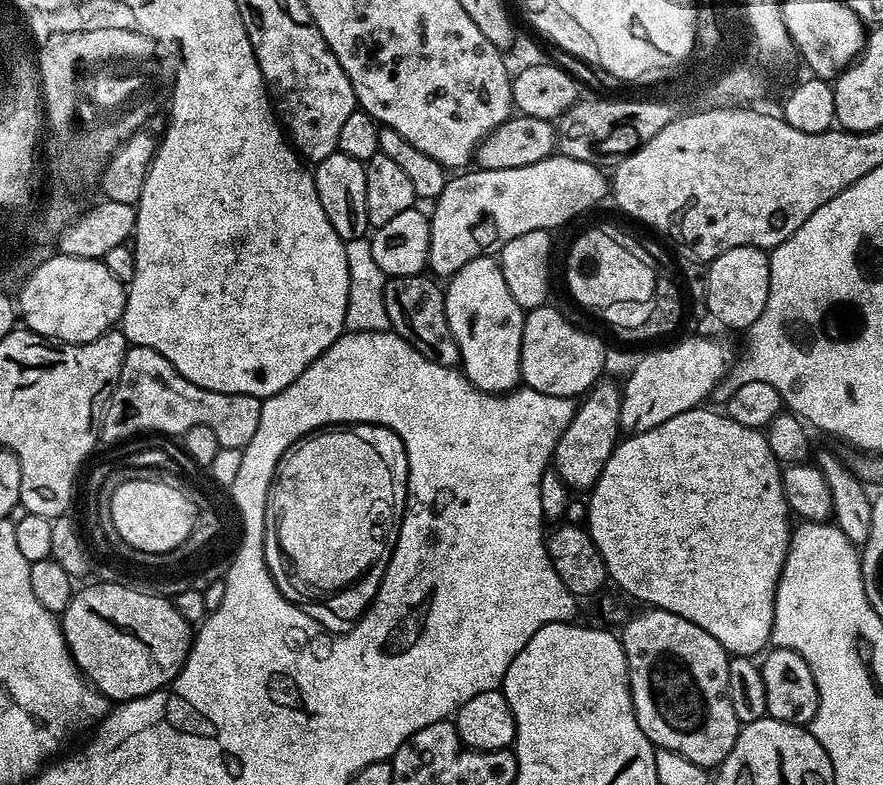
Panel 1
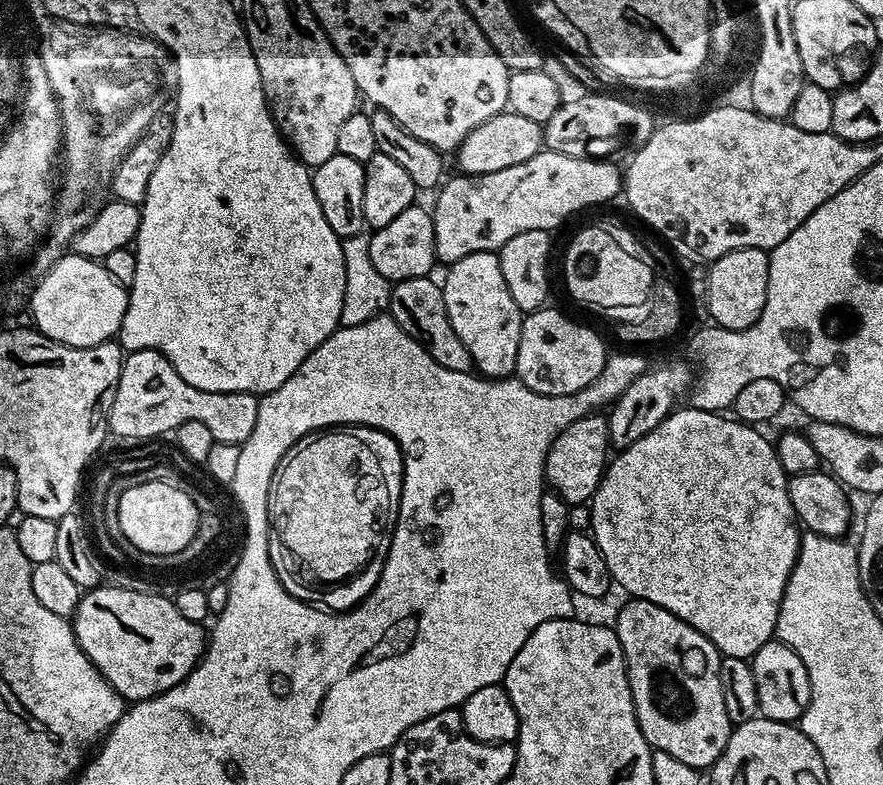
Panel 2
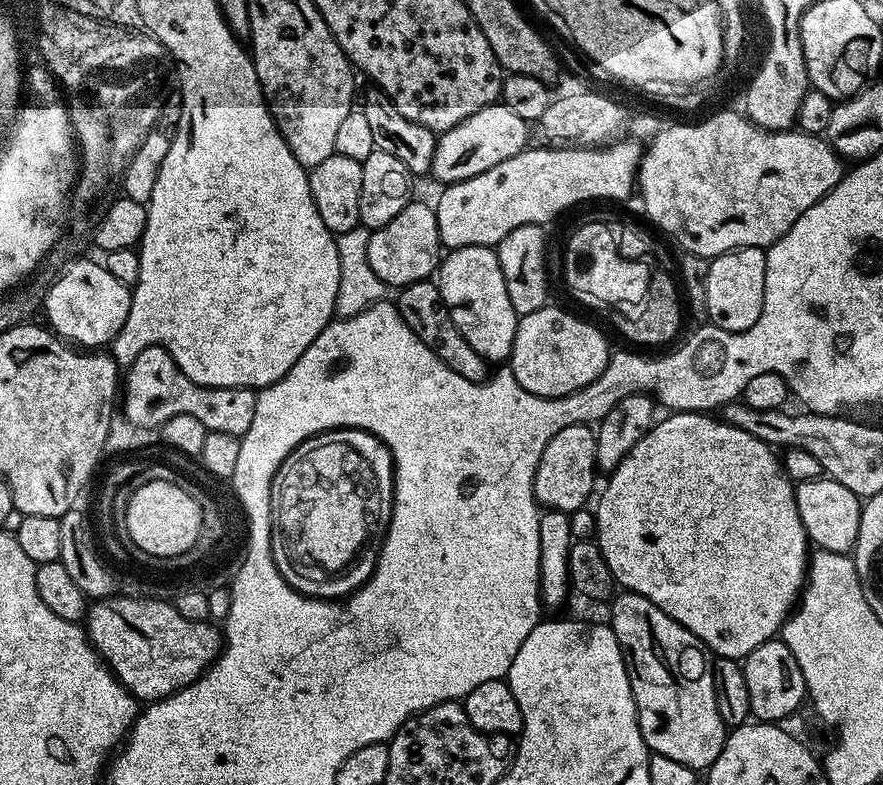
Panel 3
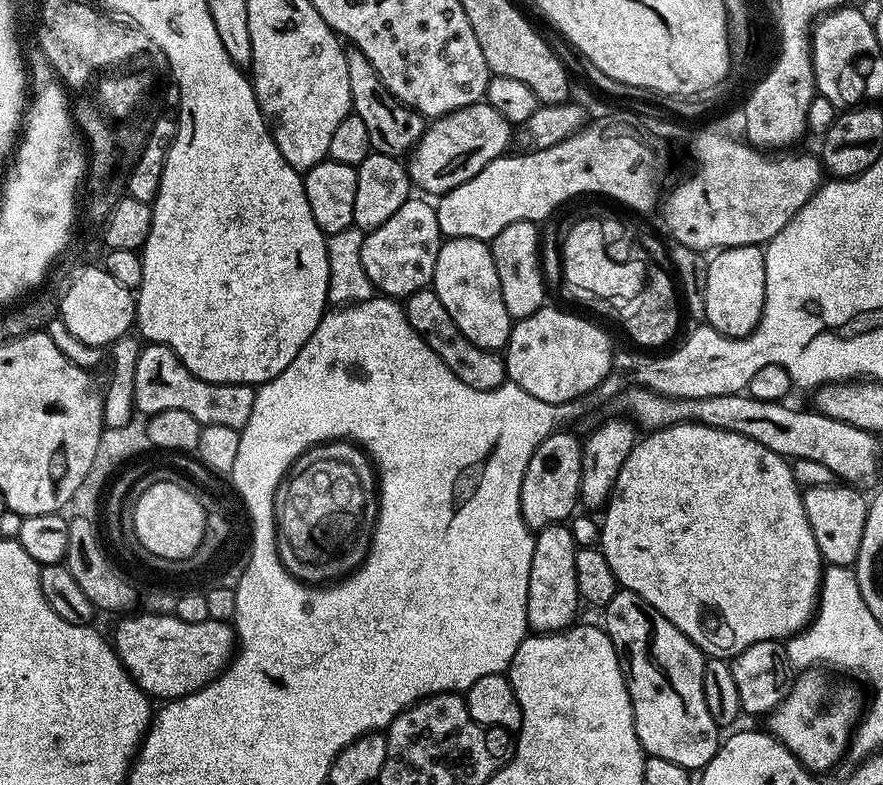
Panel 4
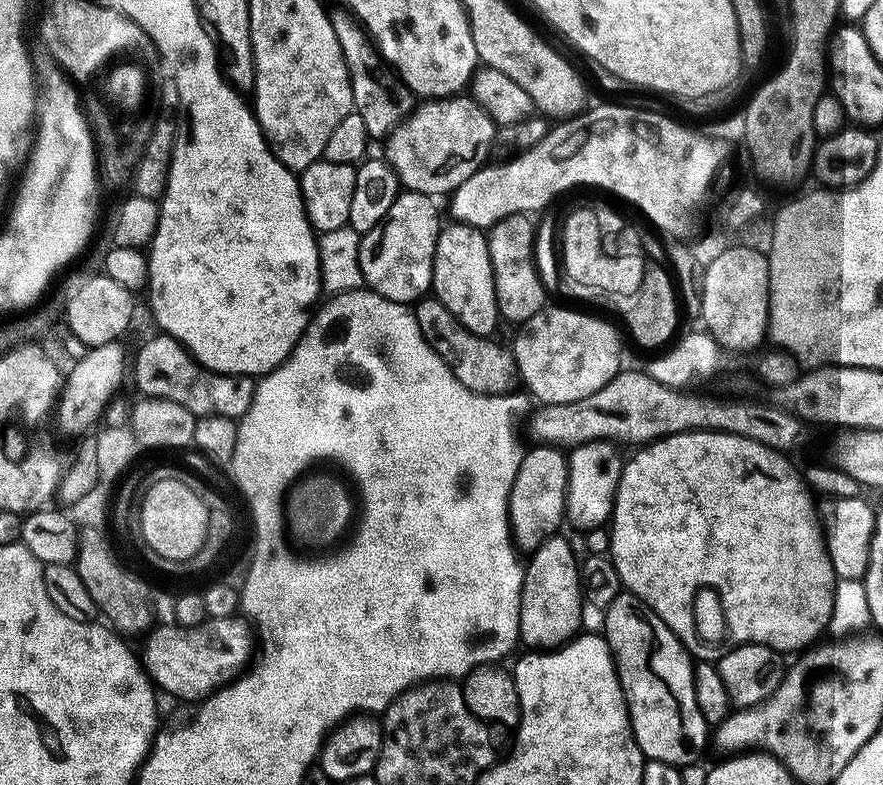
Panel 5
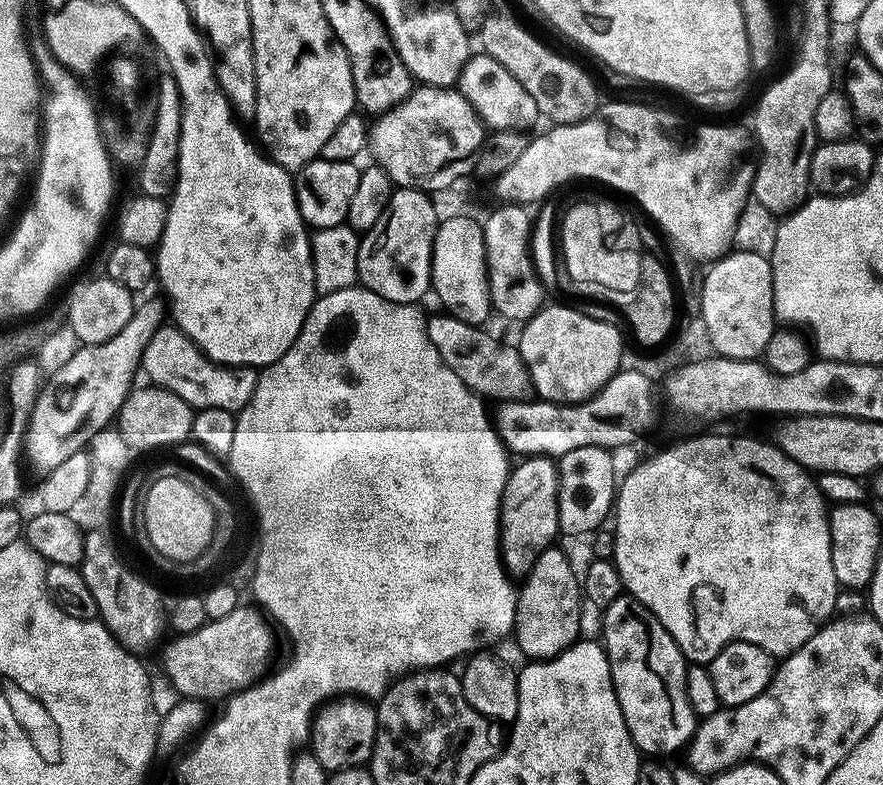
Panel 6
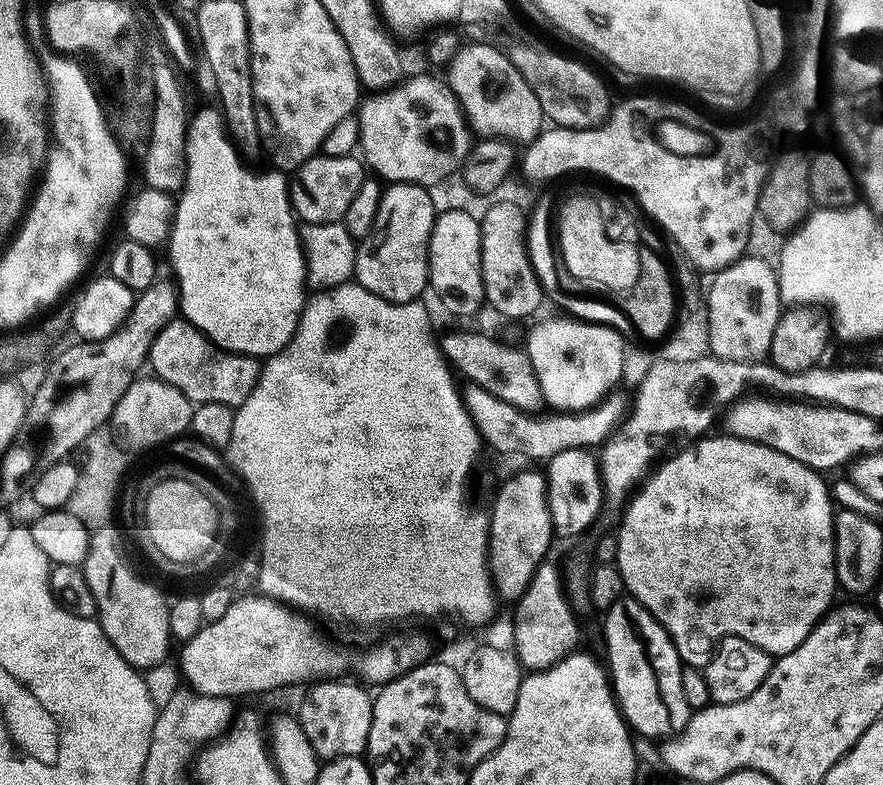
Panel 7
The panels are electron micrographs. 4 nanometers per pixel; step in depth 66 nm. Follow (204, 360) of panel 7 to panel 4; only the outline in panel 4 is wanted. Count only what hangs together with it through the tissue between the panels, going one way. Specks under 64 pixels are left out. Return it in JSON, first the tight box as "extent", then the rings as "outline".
{"extent":[132,343,256,428],"outline":[[[145,343],[139,349],[136,369],[132,372],[132,399],[137,413],[156,416],[166,410],[186,410],[202,426],[217,424],[231,428],[248,425],[250,410],[254,410],[256,388],[251,384],[211,384],[198,378],[164,344]]]}

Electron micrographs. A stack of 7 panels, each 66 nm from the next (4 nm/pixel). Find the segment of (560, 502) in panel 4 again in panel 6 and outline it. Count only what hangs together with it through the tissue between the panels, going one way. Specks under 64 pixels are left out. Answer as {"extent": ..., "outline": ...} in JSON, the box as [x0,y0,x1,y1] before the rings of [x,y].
{"extent":[498,456,560,574],"outline":[[[530,456],[519,461],[520,465],[513,467],[508,474],[508,481],[504,487],[504,493],[498,498],[498,546],[502,551],[502,559],[504,561],[505,569],[511,573],[526,574],[534,566],[534,562],[538,558],[538,554],[544,551],[545,548],[553,547],[555,536],[560,532],[560,519],[558,518],[558,494],[560,493],[560,469],[557,461],[551,456]]]}

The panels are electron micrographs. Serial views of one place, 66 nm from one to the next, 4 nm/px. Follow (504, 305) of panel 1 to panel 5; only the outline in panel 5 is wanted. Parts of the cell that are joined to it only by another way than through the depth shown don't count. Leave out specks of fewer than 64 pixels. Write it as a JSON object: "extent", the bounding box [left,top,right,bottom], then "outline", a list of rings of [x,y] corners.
{"extent":[431,222,502,337],"outline":[[[455,222],[445,223],[440,230],[440,237],[436,243],[436,249],[434,250],[434,266],[432,267],[432,287],[431,291],[434,293],[435,299],[442,302],[442,306],[446,306],[446,310],[450,310],[450,314],[454,314],[454,318],[458,318],[458,322],[466,330],[470,330],[476,336],[491,337],[492,332],[496,328],[496,323],[501,323],[502,317],[498,310],[498,302],[496,301],[496,291],[494,290],[494,270],[490,266],[490,250],[488,249],[487,235],[481,229],[470,226],[469,224],[457,224]]]}

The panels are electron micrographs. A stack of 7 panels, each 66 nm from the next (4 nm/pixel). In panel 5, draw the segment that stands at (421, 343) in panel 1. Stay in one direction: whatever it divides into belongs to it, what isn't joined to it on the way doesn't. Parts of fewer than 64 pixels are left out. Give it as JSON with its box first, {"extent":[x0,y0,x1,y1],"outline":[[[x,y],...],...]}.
{"extent":[414,298,518,396],"outline":[[[421,298],[414,305],[416,313],[416,326],[422,330],[426,342],[430,342],[433,353],[454,374],[457,384],[466,386],[470,391],[477,392],[483,396],[506,396],[513,391],[512,388],[518,384],[518,373],[516,370],[516,359],[512,356],[511,347],[502,345],[496,338],[476,336],[470,330],[466,330],[442,306],[442,302],[435,298]]]}

